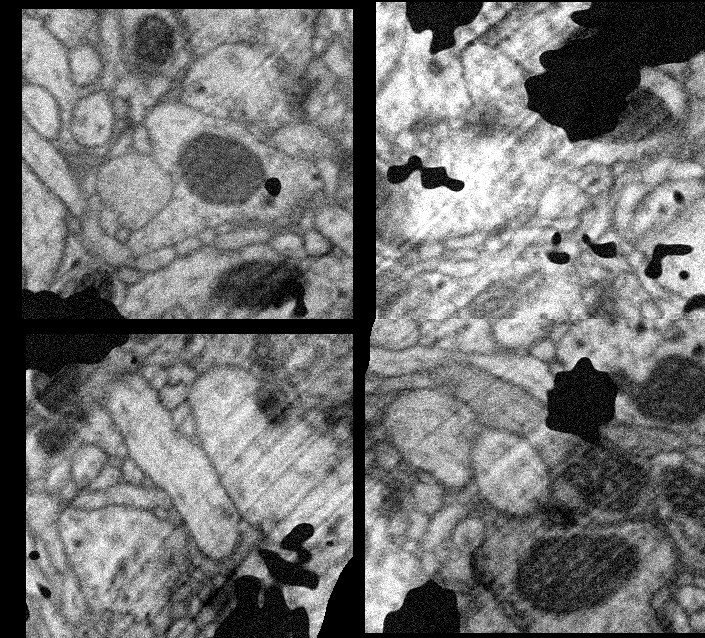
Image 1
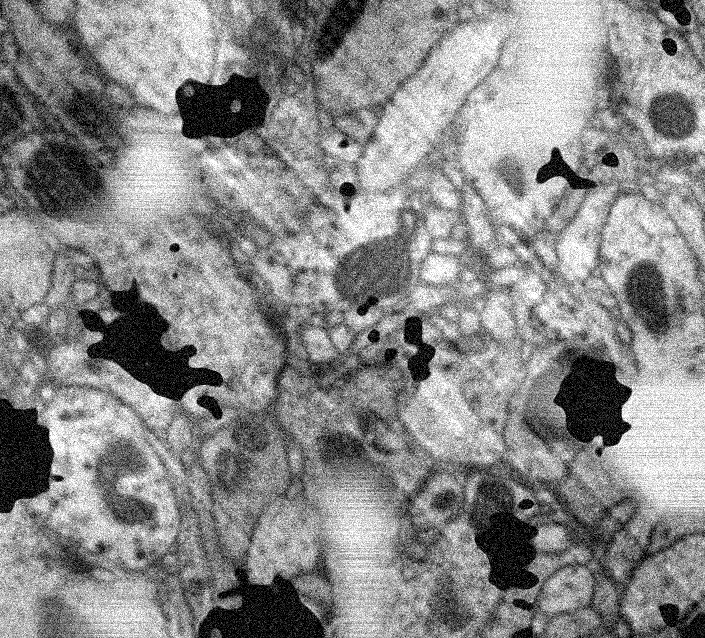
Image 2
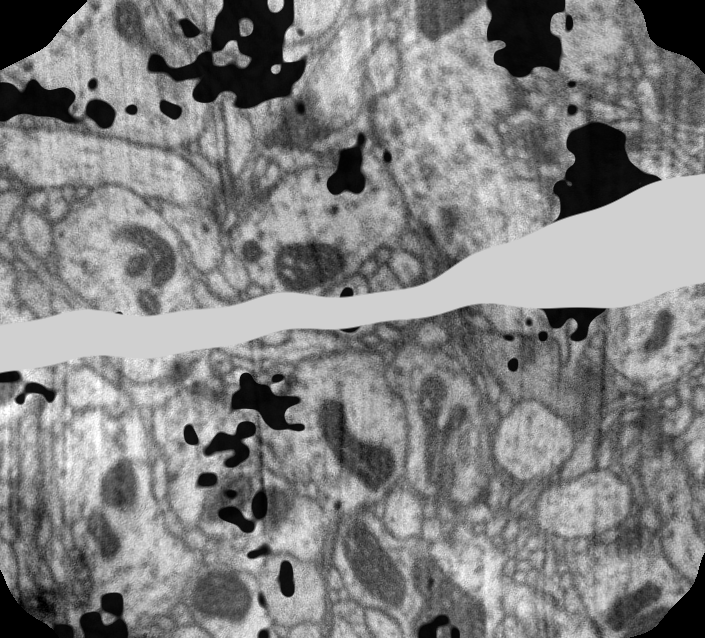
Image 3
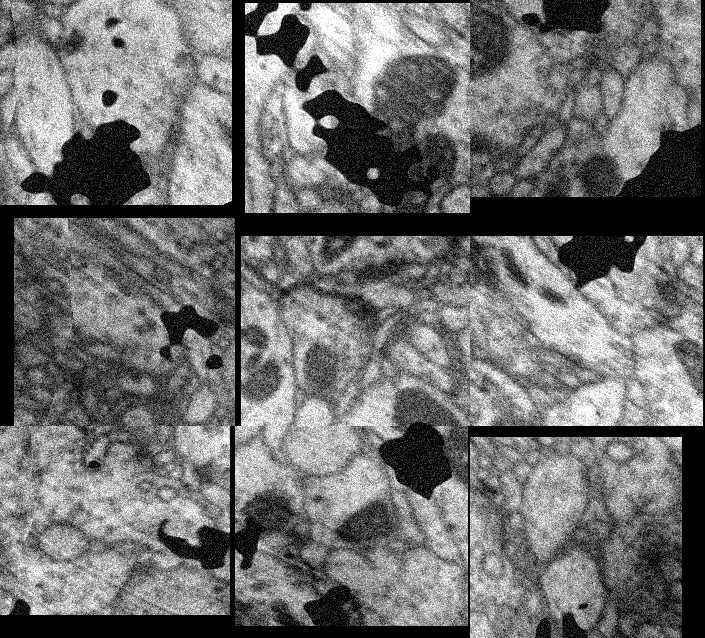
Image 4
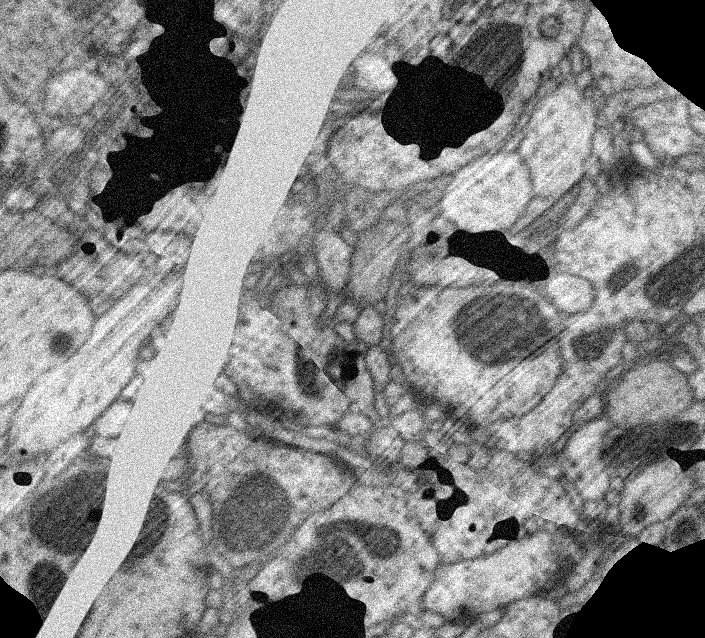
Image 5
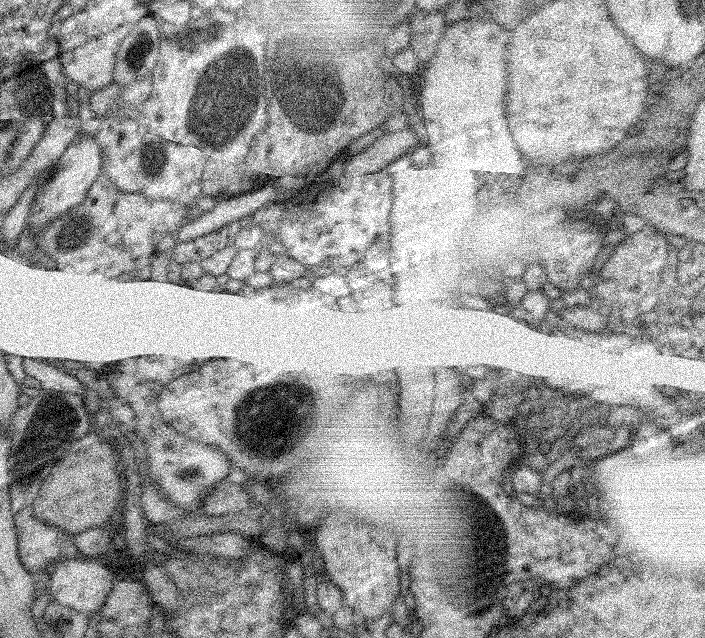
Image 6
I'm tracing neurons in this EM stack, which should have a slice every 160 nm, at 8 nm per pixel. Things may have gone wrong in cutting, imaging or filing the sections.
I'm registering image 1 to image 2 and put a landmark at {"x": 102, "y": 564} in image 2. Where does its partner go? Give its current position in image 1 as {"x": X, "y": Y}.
{"x": 573, "y": 320}

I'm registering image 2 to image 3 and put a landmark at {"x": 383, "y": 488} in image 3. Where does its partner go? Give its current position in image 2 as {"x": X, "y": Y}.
{"x": 443, "y": 455}

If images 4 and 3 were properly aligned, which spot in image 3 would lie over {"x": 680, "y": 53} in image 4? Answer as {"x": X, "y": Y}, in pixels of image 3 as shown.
{"x": 453, "y": 201}

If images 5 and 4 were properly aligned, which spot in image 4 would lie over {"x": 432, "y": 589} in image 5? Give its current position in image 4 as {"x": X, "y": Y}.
{"x": 625, "y": 367}

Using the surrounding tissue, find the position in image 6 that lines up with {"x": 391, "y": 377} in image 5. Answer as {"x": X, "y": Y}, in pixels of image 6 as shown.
{"x": 290, "y": 280}

